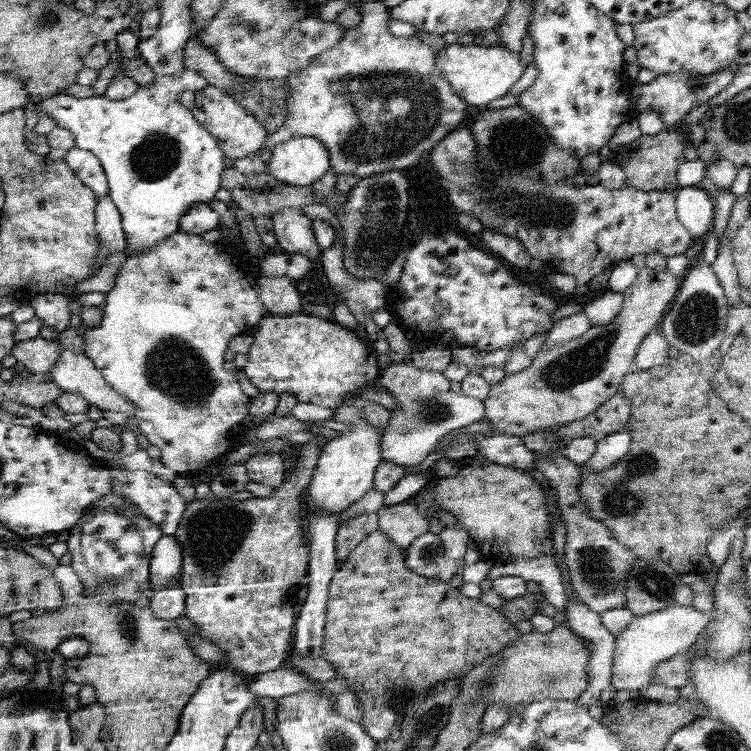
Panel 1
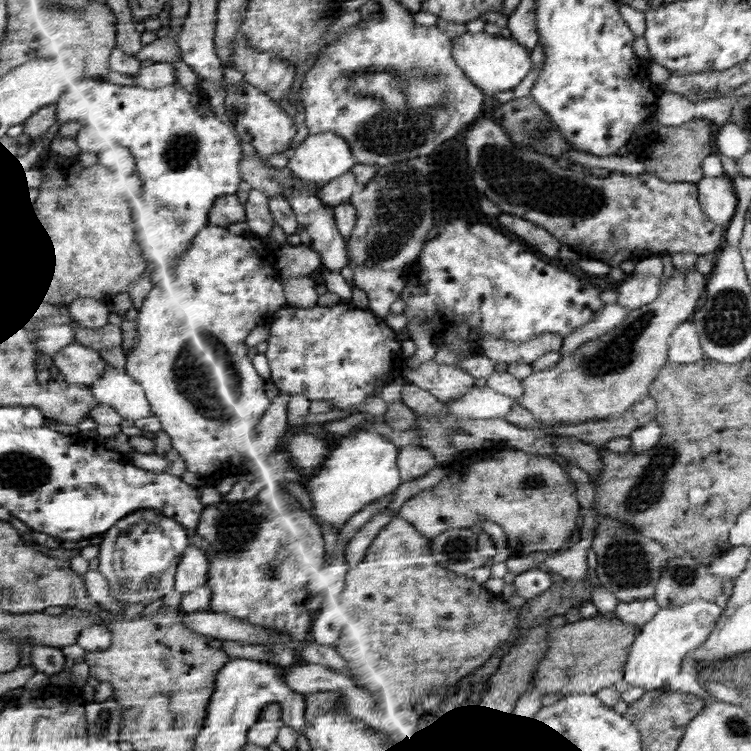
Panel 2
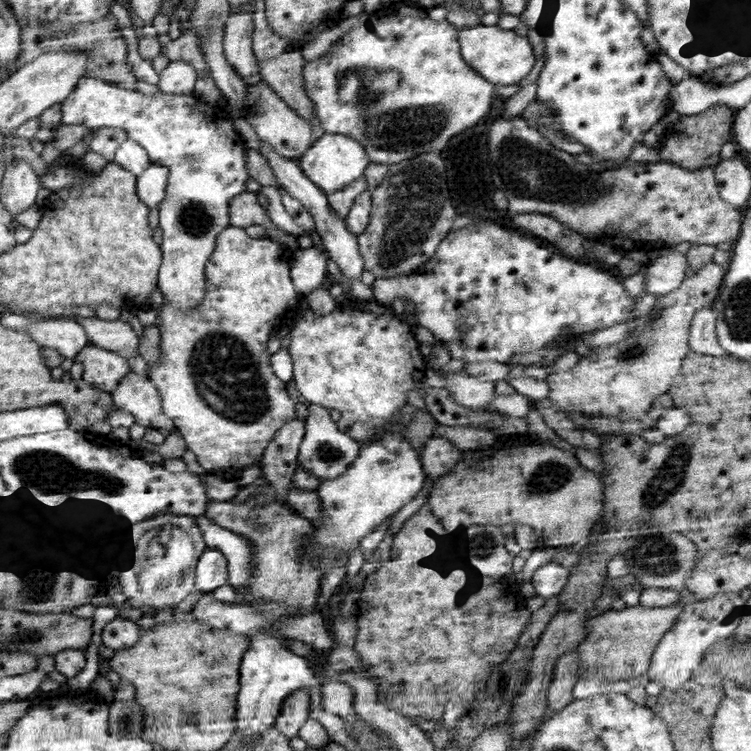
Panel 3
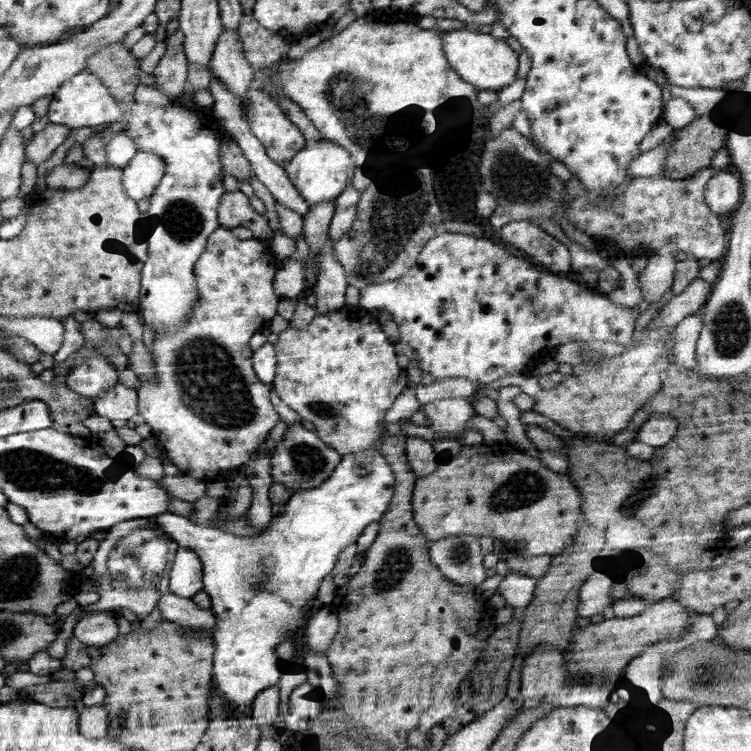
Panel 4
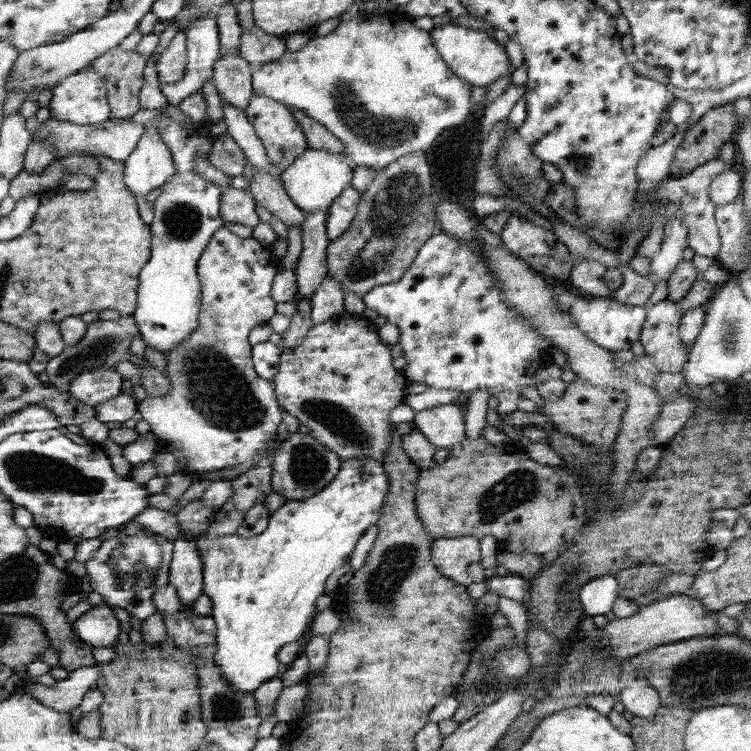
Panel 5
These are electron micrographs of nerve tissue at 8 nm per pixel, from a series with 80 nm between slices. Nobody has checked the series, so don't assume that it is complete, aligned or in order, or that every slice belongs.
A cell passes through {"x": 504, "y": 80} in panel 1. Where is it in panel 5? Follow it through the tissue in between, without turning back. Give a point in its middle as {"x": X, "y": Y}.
{"x": 477, "y": 60}

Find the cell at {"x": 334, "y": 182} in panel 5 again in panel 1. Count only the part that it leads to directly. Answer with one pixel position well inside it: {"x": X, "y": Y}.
{"x": 302, "y": 162}

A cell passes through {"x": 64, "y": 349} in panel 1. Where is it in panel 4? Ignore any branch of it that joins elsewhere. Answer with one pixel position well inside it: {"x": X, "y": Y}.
{"x": 123, "y": 404}

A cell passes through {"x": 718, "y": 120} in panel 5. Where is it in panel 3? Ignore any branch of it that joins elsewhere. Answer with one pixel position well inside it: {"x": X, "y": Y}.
{"x": 695, "y": 143}

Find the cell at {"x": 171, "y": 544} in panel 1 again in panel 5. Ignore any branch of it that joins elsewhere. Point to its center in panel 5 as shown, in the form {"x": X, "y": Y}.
{"x": 187, "y": 571}

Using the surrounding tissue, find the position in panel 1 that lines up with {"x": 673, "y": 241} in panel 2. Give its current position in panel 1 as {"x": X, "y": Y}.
{"x": 647, "y": 246}

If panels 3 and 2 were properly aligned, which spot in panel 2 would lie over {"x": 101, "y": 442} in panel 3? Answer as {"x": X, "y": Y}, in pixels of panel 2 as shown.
{"x": 83, "y": 444}

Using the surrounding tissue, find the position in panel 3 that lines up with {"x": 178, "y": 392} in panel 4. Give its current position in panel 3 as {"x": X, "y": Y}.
{"x": 197, "y": 391}

